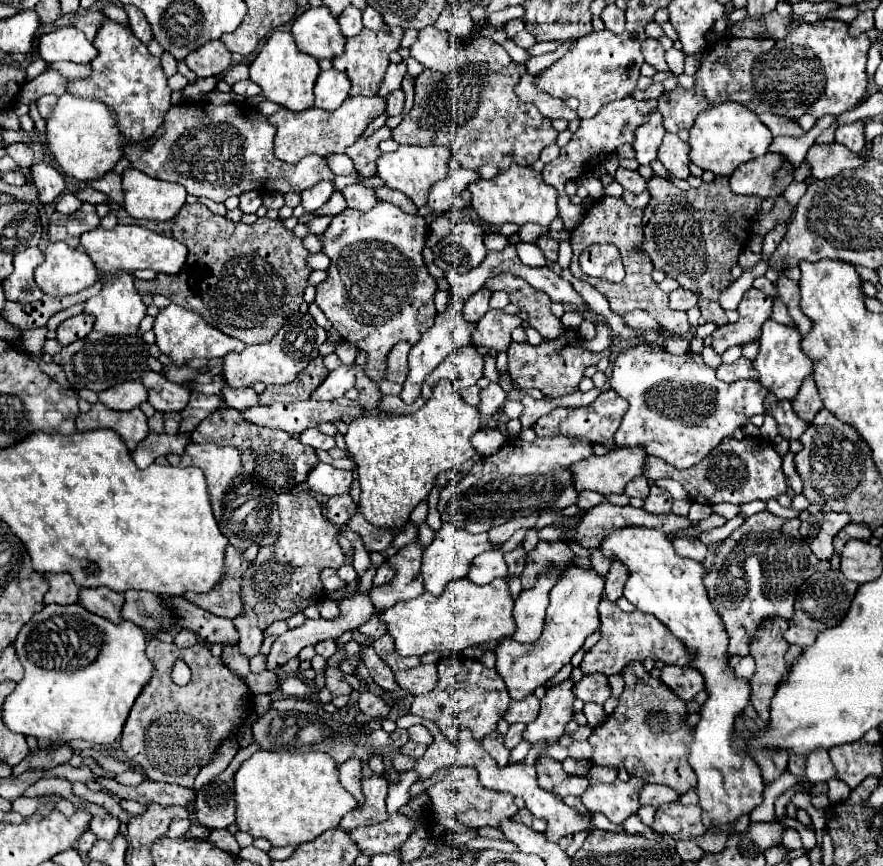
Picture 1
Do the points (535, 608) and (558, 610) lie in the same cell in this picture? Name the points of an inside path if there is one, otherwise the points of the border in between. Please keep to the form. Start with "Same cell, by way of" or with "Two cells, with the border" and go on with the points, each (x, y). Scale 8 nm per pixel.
Two cells, with the border (511, 638), (513, 641), (524, 644), (536, 643), (541, 638), (545, 626), (546, 610), (550, 603), (550, 592), (560, 579), (561, 573)

